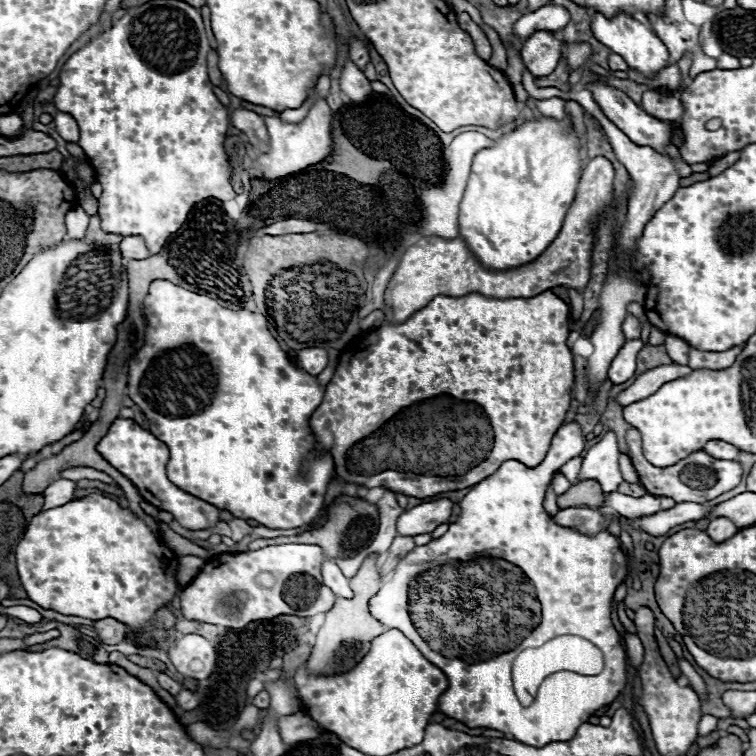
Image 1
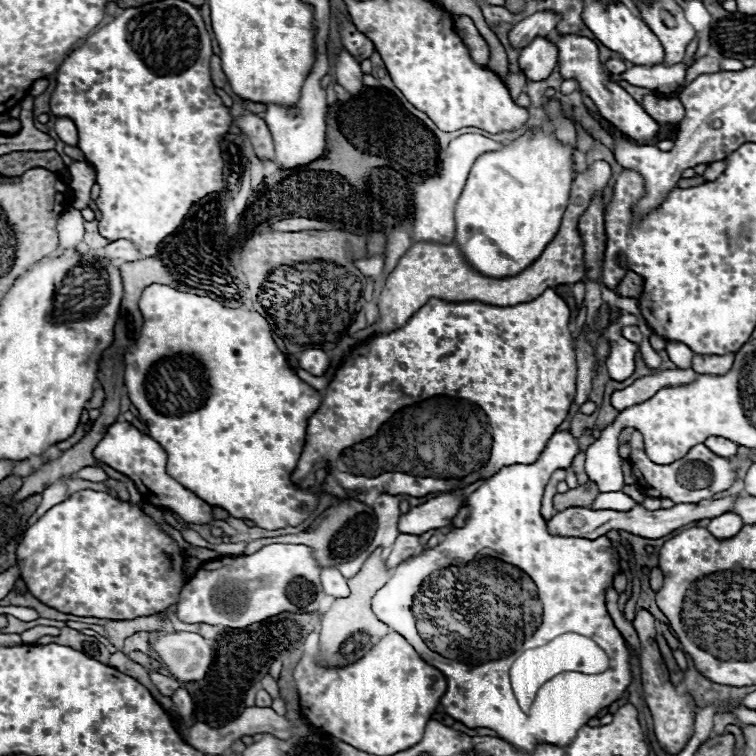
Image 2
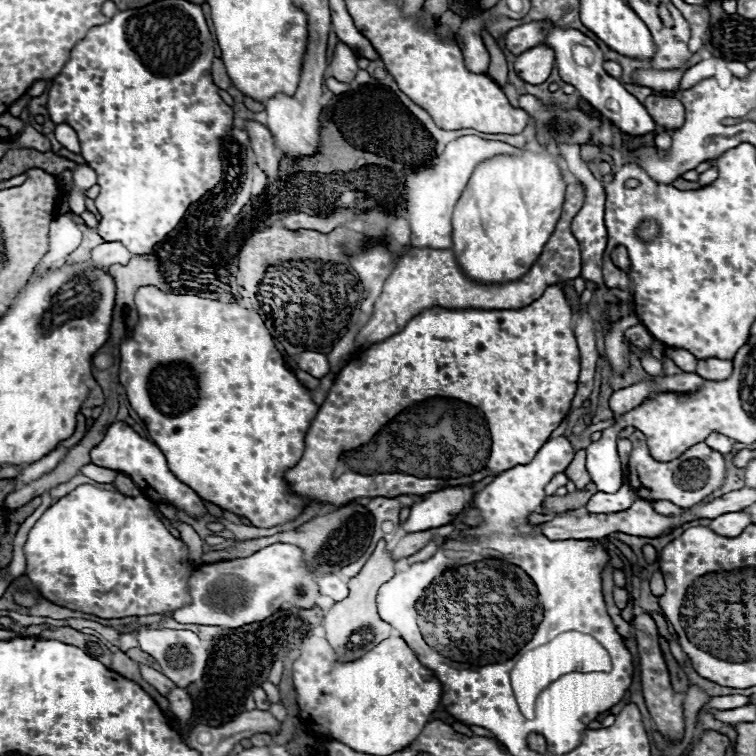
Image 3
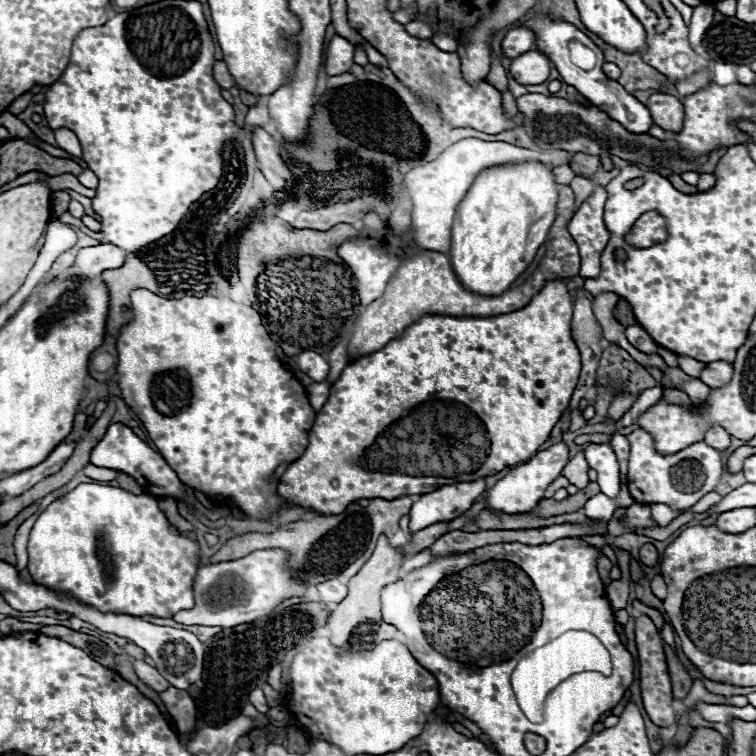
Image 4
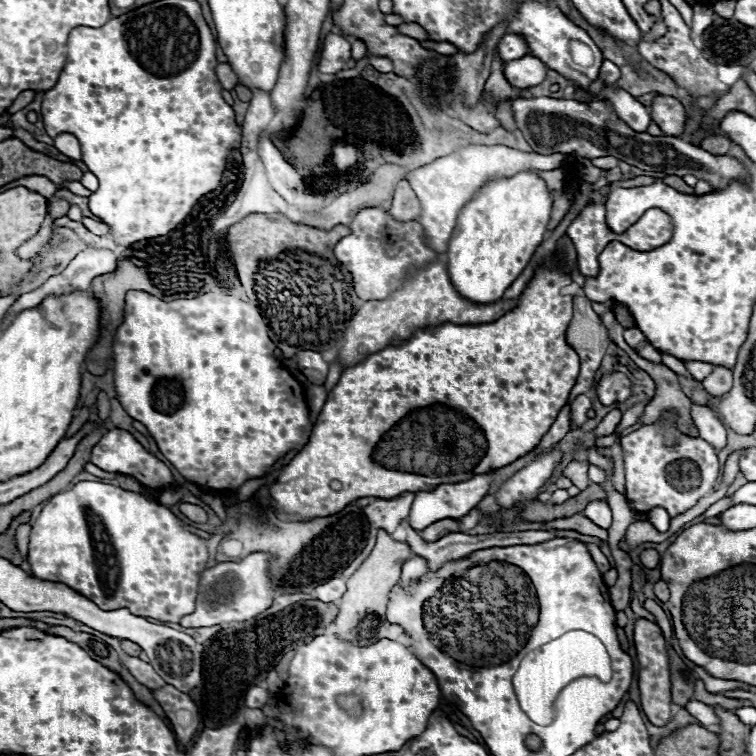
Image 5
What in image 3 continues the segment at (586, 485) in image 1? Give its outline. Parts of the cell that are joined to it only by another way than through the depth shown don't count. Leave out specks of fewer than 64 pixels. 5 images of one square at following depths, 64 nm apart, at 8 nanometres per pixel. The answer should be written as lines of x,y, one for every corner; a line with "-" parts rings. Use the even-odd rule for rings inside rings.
590,482
584,490
576,490
572,494
566,494
566,496
548,496
544,500
544,508
548,512
568,512
568,510
576,510
576,508
582,508
586,506
586,502
590,500
590,496
594,496
598,490
596,490
596,484

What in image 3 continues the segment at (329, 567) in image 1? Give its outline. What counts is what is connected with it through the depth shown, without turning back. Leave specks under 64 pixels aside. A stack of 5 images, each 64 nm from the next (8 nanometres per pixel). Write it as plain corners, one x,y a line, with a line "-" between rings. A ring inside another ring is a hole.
336,574
320,578
318,580
318,588
320,588
320,594
332,598
334,602
340,602
340,600
344,600
344,596
348,596
346,582
340,576
336,576

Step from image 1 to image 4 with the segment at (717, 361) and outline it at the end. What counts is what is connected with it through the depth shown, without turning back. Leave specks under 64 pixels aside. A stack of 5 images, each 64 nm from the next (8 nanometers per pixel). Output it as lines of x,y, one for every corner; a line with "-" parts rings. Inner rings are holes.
708,362
704,372
700,374
700,380
710,388
722,388
730,384
732,380
732,364
728,362

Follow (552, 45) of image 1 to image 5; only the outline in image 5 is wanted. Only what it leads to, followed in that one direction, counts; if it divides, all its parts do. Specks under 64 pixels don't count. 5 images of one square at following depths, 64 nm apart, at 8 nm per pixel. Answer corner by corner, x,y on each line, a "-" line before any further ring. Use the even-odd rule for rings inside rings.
526,54
520,60
512,60
504,66
504,76
514,88
532,88
546,78
546,66
536,56

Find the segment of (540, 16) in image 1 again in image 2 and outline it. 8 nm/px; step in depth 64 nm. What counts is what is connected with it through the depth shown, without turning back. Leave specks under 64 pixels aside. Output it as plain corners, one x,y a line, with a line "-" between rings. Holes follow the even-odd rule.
536,12
534,16
524,18
516,26
512,26
512,30
508,32
510,46
516,50
522,50
534,38
548,36
556,28
556,20
558,20
558,16
554,12

